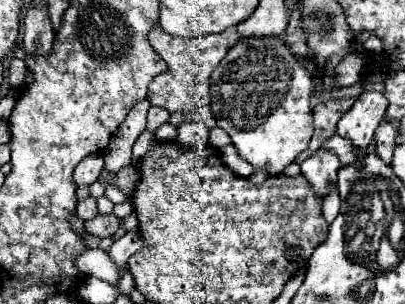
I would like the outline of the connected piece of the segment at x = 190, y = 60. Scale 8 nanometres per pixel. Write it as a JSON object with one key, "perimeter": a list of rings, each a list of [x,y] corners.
{"perimeter":[[[154,26],[150,32],[150,46],[162,60],[168,64],[168,72],[156,76],[148,86],[148,100],[152,106],[166,108],[168,112],[194,112],[196,108],[210,104],[210,74],[214,66],[226,56],[228,42],[222,34],[208,34],[202,38],[180,38],[166,34],[160,26]]]}

